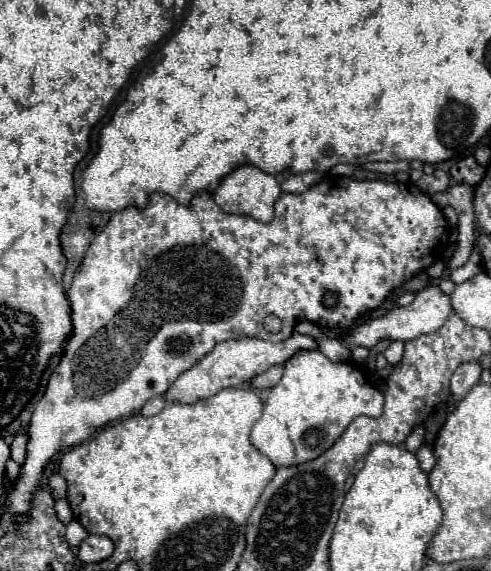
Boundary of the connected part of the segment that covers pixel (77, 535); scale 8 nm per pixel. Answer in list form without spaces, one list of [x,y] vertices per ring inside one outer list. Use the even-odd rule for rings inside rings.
[[[72,521],[70,525],[67,525],[66,539],[70,546],[78,547],[84,539],[86,539],[86,529],[78,523],[78,521]]]

